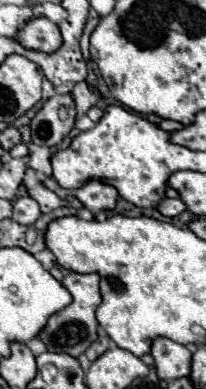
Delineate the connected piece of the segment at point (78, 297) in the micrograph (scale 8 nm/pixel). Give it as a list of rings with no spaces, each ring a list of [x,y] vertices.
[[[69,272],[63,280],[63,286],[71,292],[73,304],[63,308],[61,312],[53,314],[45,326],[45,330],[39,334],[39,338],[45,342],[49,352],[65,352],[69,356],[81,356],[95,340],[97,340],[97,320],[95,310],[101,304],[101,292],[99,292],[99,274],[77,274]]]

